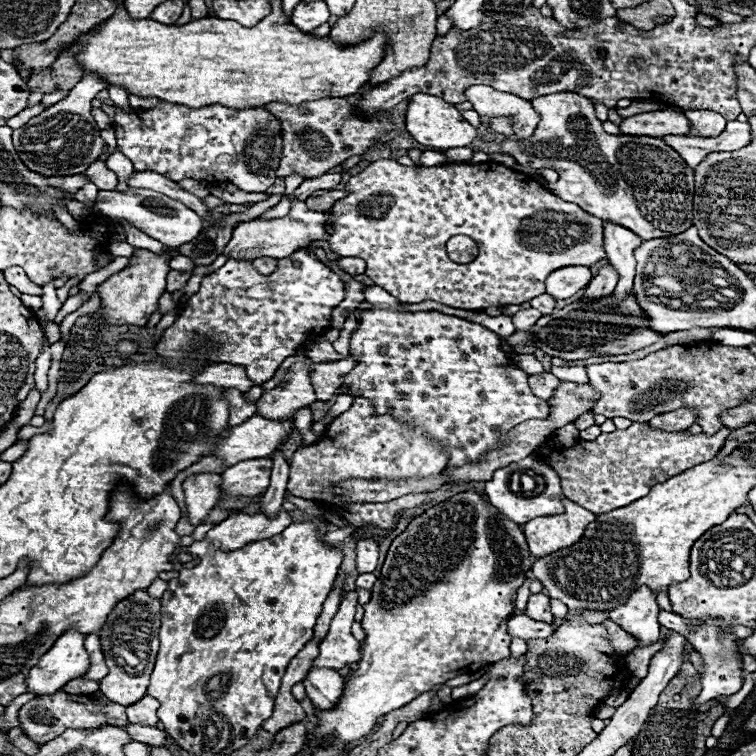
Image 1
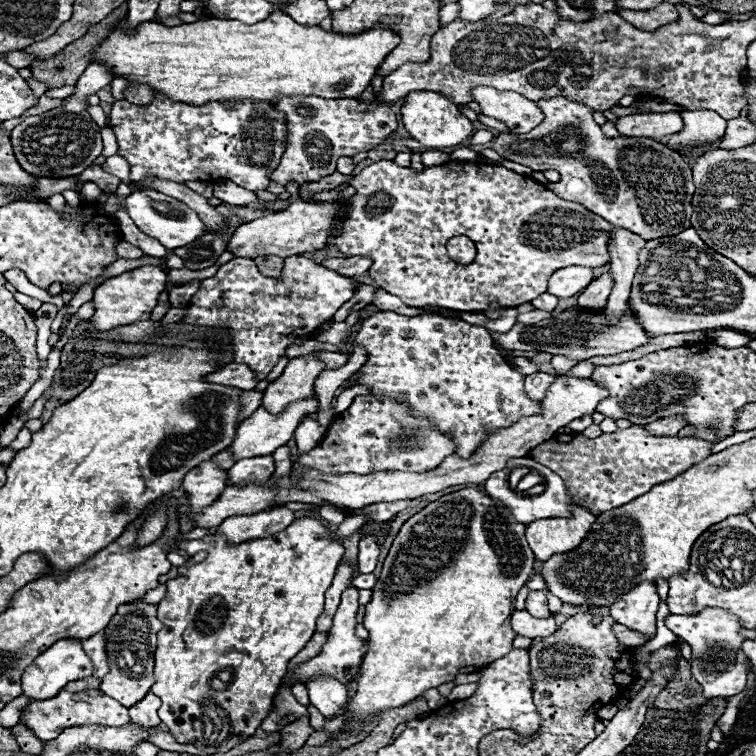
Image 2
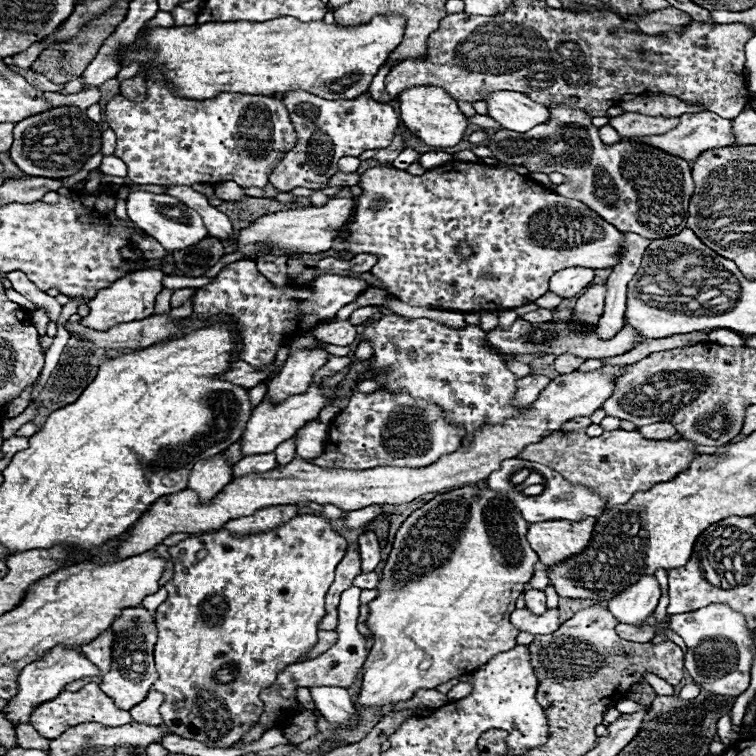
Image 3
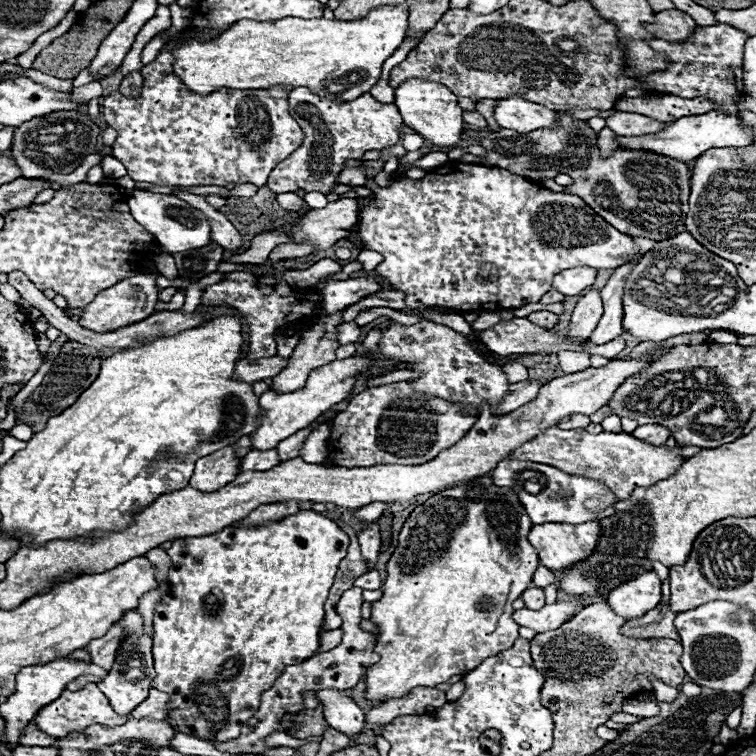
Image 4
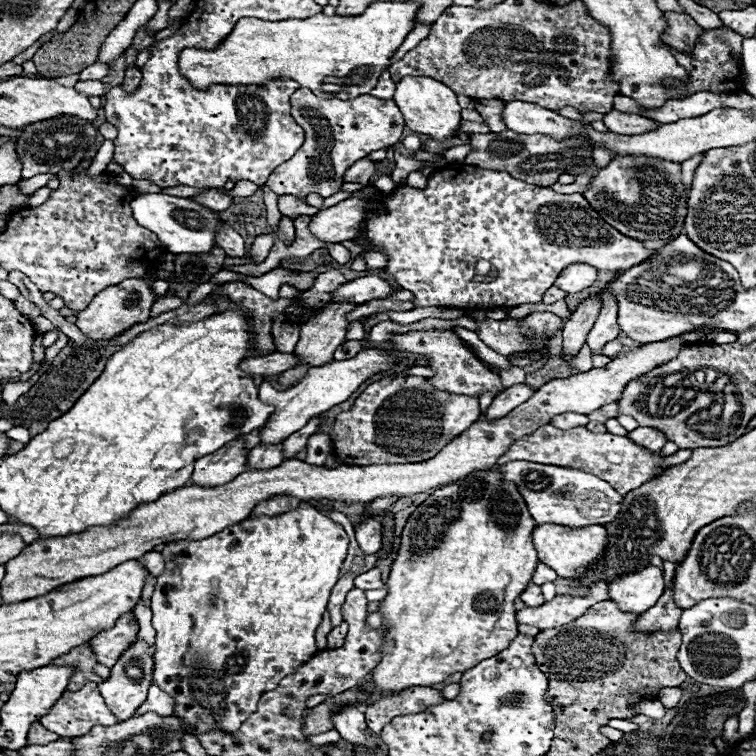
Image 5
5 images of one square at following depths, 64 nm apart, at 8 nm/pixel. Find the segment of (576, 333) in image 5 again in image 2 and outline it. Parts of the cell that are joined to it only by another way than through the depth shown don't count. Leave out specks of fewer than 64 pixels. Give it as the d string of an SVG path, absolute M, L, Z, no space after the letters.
M604 272L600 278L594 278L594 280L588 284L588 288L580 294L578 306L580 306L580 308L588 308L588 310L604 308L608 296L610 296L610 292L612 292L612 286L614 286L612 274L610 274L610 272Z

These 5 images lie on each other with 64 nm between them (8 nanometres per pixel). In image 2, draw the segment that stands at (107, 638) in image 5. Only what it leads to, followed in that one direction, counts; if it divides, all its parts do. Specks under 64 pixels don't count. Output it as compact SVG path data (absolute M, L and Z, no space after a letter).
M98 632L86 640L82 640L82 646L86 650L86 654L92 658L94 662L94 678L104 678L104 674L108 674L108 662L106 662L106 642L104 642L104 634Z

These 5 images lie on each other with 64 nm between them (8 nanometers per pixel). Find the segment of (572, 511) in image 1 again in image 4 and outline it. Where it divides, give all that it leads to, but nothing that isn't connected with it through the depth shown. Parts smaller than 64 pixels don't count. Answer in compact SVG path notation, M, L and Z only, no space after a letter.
M596 520L584 524L546 522L532 526L528 540L536 548L540 562L550 570L564 570L592 554L600 536Z

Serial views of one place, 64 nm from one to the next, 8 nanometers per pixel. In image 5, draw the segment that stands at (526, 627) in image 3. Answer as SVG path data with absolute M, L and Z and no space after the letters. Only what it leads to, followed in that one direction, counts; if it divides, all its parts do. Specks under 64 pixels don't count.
M596 582L596 586L588 588L586 596L556 596L550 602L544 602L544 606L538 608L524 608L516 612L518 624L536 626L538 630L548 630L556 626L564 626L572 620L576 620L580 614L584 614L590 606L596 602L608 600L608 584Z

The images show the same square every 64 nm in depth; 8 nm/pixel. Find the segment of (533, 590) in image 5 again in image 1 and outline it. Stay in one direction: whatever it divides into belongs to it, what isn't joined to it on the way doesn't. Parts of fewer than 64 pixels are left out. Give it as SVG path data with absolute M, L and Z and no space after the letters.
M532 594L530 600L528 600L528 606L526 606L526 614L532 620L540 620L540 622L552 624L554 616L550 612L550 598L546 594Z

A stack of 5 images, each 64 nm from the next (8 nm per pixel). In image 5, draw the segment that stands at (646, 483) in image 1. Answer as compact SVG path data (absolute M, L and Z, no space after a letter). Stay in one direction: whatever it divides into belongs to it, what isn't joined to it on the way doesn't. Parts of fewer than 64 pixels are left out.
M550 424L540 426L540 430L532 432L528 438L514 442L512 448L508 450L508 454L498 458L498 464L506 464L512 460L528 460L528 462L584 470L588 474L594 474L594 476L606 480L620 496L626 496L628 492L636 490L644 482L650 482L650 480L658 478L664 470L668 470L668 466L664 464L666 456L662 456L658 452L650 452L650 450L634 444L628 436L616 436L610 432L594 434L594 432L588 432L584 426L572 428L572 430L560 430Z

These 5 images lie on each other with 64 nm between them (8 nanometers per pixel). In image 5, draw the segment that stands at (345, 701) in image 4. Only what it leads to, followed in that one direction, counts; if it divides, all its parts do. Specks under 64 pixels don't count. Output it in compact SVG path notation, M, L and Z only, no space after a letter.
M346 704L338 712L334 712L332 722L334 722L334 728L340 732L340 736L346 742L366 746L368 750L372 750L376 746L376 742L368 734L368 726L364 722L364 712L358 710L356 704Z

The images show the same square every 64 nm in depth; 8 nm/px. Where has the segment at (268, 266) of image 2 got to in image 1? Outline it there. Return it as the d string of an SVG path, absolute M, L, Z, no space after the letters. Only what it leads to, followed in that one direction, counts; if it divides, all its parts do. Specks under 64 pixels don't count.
M256 258L252 262L252 266L260 272L260 274L272 274L276 270L276 258Z

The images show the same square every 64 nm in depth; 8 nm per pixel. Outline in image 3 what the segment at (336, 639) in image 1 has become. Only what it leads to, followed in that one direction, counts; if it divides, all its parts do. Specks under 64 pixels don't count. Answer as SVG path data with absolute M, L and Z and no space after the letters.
M350 586L348 590L342 592L342 600L338 606L338 626L336 626L336 634L338 640L336 644L332 644L324 654L320 654L314 660L306 660L306 662L296 662L286 666L284 672L280 672L280 678L276 680L276 686L272 686L272 690L264 690L264 694L260 694L264 698L264 714L260 716L260 722L256 724L256 728L252 728L248 734L244 734L244 740L240 740L234 748L244 746L252 740L258 740L274 722L278 722L278 718L282 716L284 710L290 710L296 704L296 688L300 686L344 686L350 688L356 680L356 676L362 670L362 664L366 662L368 650L370 650L370 642L368 638L364 638L358 630L356 630L356 620L358 620L358 606L360 606L360 588Z

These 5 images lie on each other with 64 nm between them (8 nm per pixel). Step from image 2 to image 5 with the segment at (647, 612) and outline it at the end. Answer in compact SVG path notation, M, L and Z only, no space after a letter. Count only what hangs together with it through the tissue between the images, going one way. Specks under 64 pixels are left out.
M648 566L648 568L640 570L640 574L626 574L624 578L616 578L616 582L612 582L612 586L610 586L610 600L624 612L642 614L658 602L662 592L664 592L662 570L658 570L656 566Z

